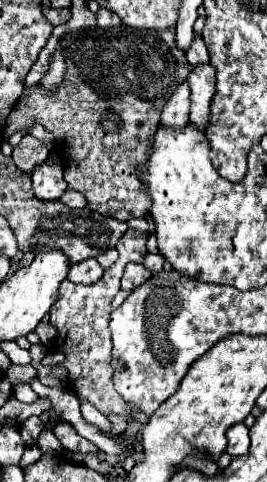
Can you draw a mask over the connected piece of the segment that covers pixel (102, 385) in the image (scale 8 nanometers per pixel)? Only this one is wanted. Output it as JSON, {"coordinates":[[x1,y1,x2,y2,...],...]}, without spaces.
{"coordinates":[[129,228,117,244,117,252,119,252,117,262,105,270,103,278,91,286,71,284,69,280,63,280,59,286,59,296,49,312,50,324,59,330,59,336,55,340,55,350,65,354,65,362,61,366,65,366,69,370,67,388,73,390,79,396,79,400,91,402,101,414,117,412,119,416,127,416,127,412,129,412,131,414,129,420,141,418,141,414,133,412,133,408,127,408,127,404,123,404,123,398,115,392,115,388,111,384,109,314,111,314,111,300,119,290,119,280,123,276,123,268,129,262,139,262,139,264,143,262,145,254,147,254,147,246,145,246,147,238,149,238,147,232]]}

